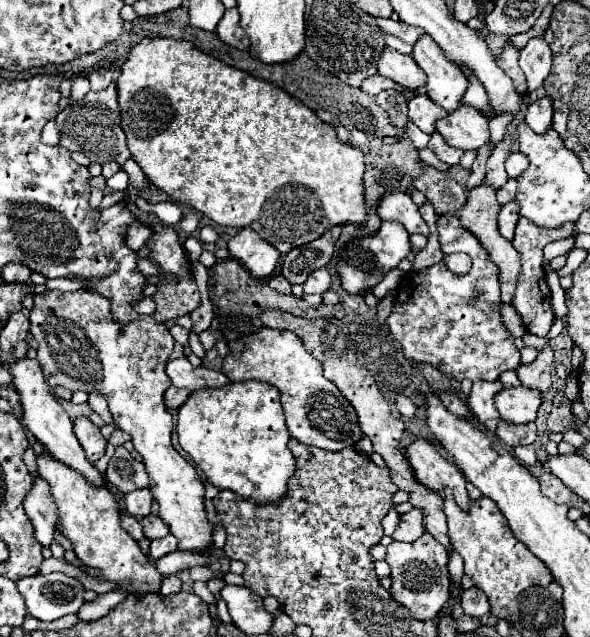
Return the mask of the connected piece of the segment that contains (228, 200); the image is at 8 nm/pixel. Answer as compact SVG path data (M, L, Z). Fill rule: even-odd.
M146 37L142 39L128 55L126 63L122 65L120 77L118 77L118 103L122 109L122 129L126 133L126 143L132 153L132 159L140 165L144 175L150 179L152 185L156 185L160 191L168 193L172 199L186 203L194 207L196 211L210 217L214 223L222 227L236 227L254 229L264 241L274 245L280 255L286 255L290 249L306 245L318 237L322 237L328 229L334 225L366 225L366 207L364 207L364 155L358 147L350 143L342 143L336 137L336 131L320 121L312 109L302 105L298 99L290 97L288 93L282 93L282 89L274 89L274 85L266 85L266 81L258 81L256 77L250 77L248 73L242 73L240 69L226 67L222 61L202 53L196 49L190 41L176 41L168 37Z

